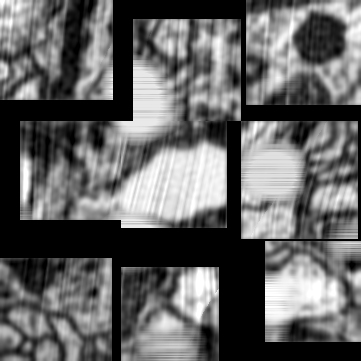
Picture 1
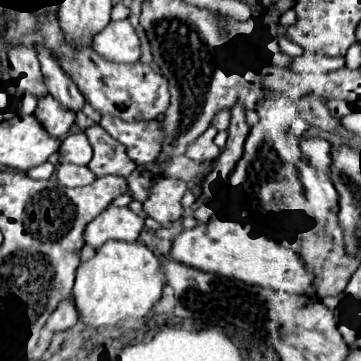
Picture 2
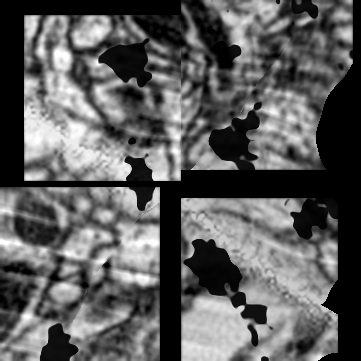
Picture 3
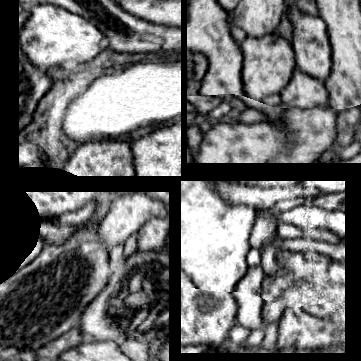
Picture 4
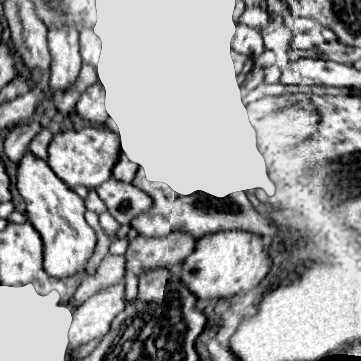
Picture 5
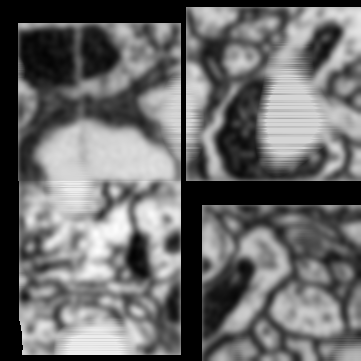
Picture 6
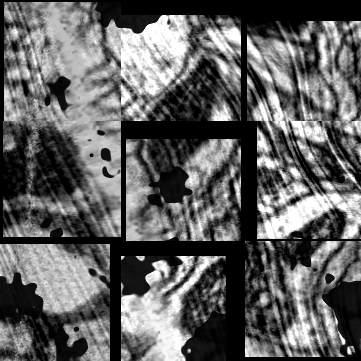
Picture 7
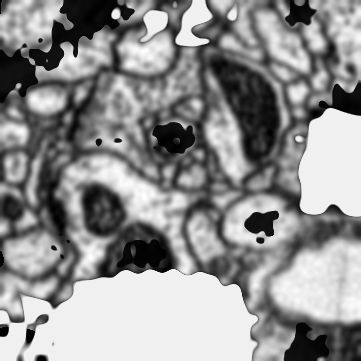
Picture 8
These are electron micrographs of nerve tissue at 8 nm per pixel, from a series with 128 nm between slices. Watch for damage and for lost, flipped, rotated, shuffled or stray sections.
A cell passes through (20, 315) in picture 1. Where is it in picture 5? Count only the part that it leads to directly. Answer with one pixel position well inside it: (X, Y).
(30, 34)

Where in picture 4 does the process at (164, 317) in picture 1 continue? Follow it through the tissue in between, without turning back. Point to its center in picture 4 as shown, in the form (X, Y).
(153, 236)

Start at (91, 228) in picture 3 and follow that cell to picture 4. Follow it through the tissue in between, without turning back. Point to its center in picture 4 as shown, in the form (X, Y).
(125, 215)

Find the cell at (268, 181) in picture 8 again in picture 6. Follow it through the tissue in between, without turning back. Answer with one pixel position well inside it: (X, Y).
(162, 32)

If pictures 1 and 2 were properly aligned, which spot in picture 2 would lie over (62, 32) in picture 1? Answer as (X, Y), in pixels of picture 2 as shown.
(172, 98)

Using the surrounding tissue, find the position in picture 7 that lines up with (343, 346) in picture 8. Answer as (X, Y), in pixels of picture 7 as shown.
(10, 332)

